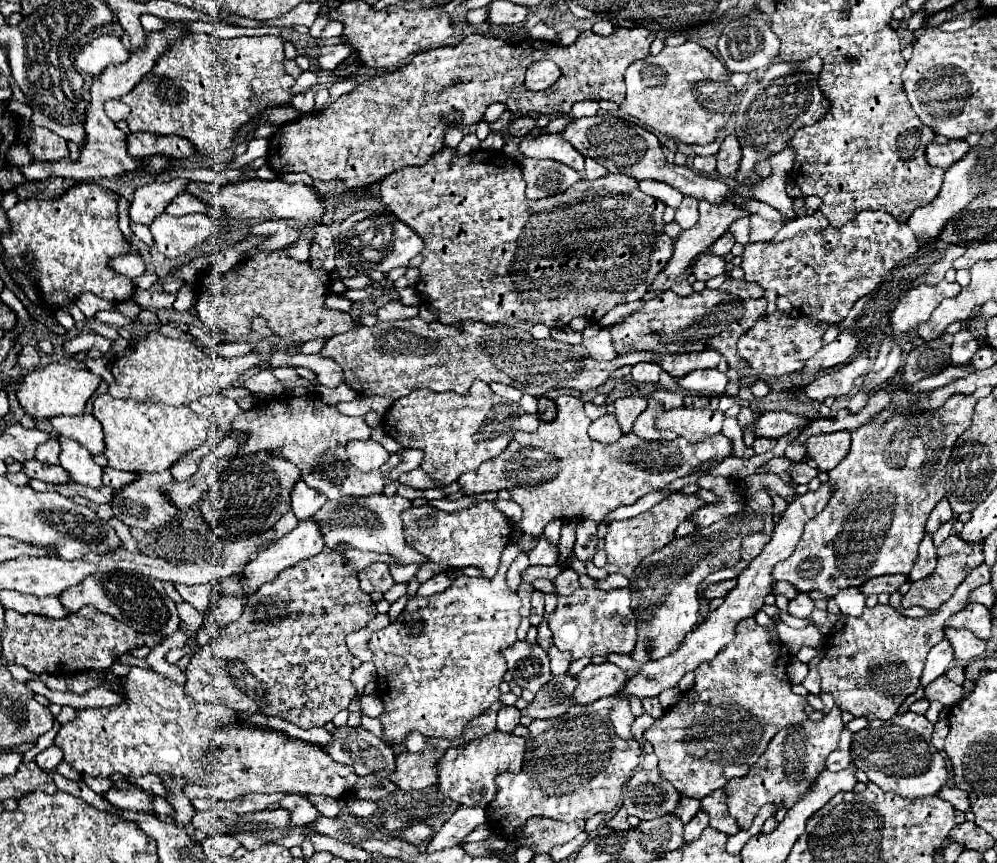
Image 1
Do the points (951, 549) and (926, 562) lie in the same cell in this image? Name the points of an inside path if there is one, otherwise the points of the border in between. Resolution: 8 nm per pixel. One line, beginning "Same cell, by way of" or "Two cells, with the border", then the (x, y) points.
Two cells, with the border (912, 581), (921, 580), (922, 578), (929, 576), (936, 569), (937, 547)

